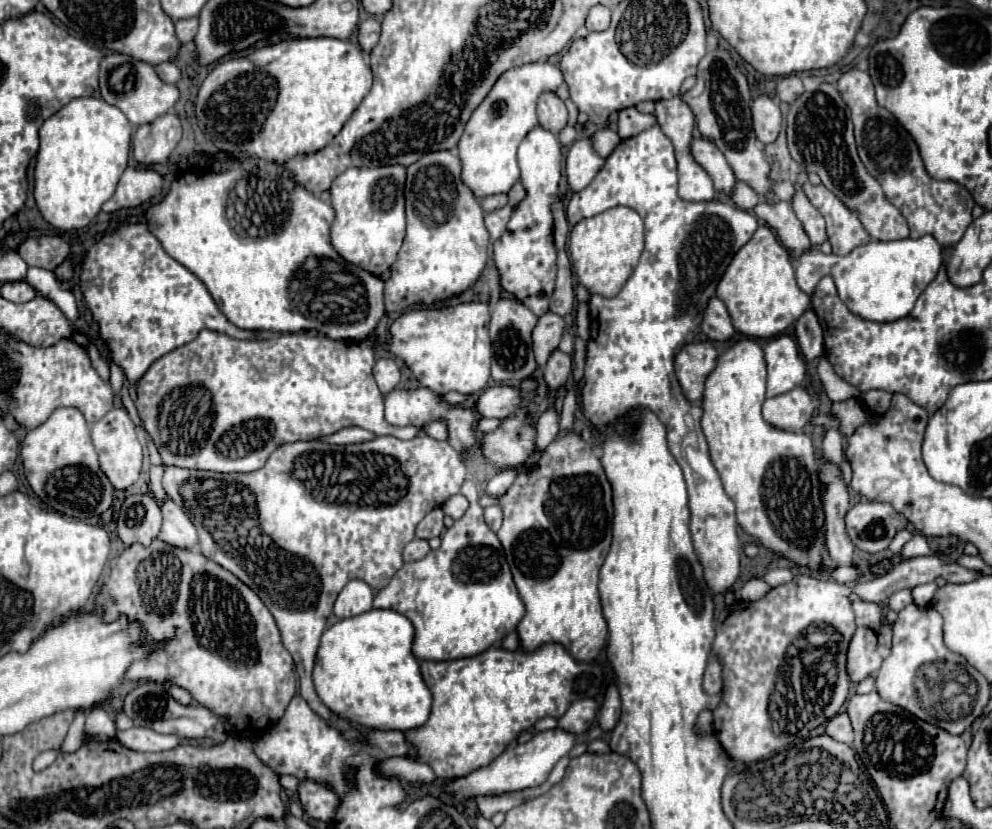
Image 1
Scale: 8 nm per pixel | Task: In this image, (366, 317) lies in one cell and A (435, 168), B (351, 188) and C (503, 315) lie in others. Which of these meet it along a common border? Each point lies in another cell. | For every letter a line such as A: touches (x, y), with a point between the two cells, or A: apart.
A: touches (383, 298)
B: touches (339, 253)
C: apart

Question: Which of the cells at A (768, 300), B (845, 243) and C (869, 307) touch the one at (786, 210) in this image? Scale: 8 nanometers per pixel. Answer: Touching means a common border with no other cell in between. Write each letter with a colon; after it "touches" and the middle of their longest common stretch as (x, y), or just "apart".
A: touches (777, 238)
B: apart
C: touches (803, 252)

